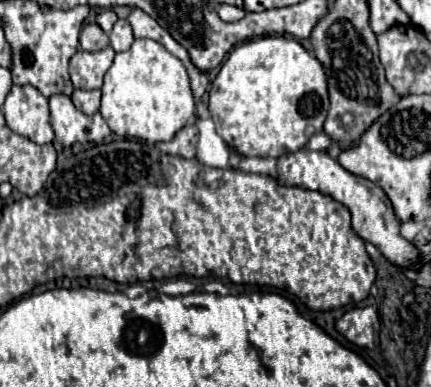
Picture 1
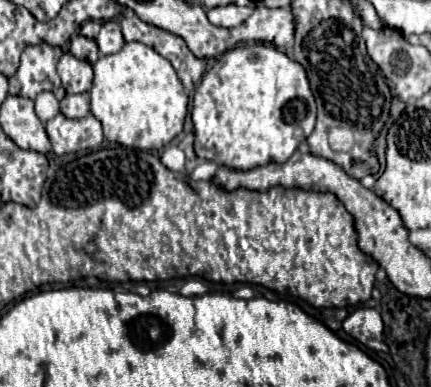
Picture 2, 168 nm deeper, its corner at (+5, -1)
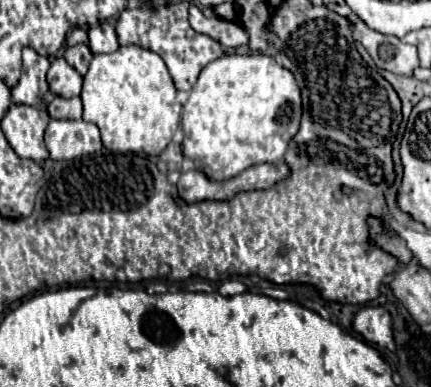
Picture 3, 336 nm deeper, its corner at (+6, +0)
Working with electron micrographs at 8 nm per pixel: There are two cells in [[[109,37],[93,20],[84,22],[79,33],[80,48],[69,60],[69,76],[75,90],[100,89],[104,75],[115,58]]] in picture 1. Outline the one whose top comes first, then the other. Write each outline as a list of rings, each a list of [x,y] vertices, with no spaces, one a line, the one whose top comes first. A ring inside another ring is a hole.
[[[93,20],[84,22],[79,33],[79,45],[83,51],[101,51],[106,47],[110,47],[109,37],[103,29],[94,23]]]
[[[112,47],[94,52],[79,48],[69,60],[69,76],[74,89],[100,89],[104,75],[111,67],[115,55]]]

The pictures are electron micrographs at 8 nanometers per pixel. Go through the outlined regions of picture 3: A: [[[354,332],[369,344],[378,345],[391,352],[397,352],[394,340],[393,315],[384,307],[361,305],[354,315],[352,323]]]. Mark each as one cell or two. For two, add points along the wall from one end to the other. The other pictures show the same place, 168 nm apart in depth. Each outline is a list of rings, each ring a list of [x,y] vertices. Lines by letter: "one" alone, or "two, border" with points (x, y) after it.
A: one

